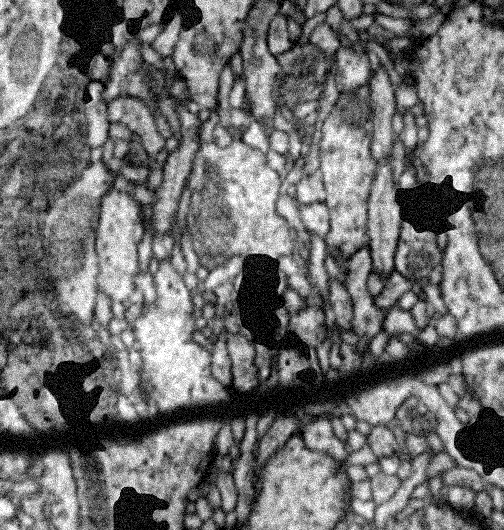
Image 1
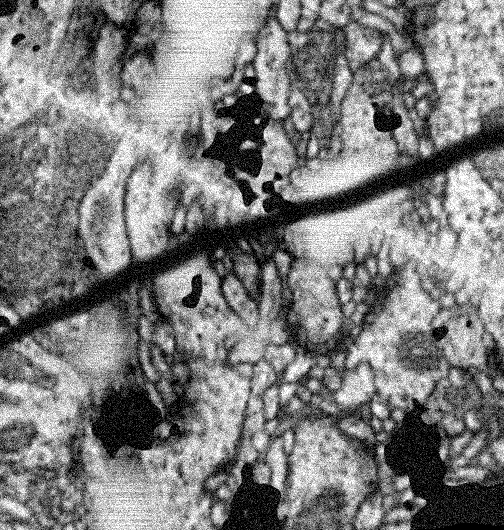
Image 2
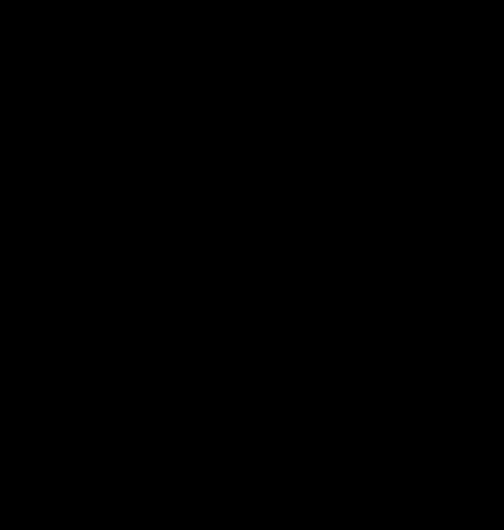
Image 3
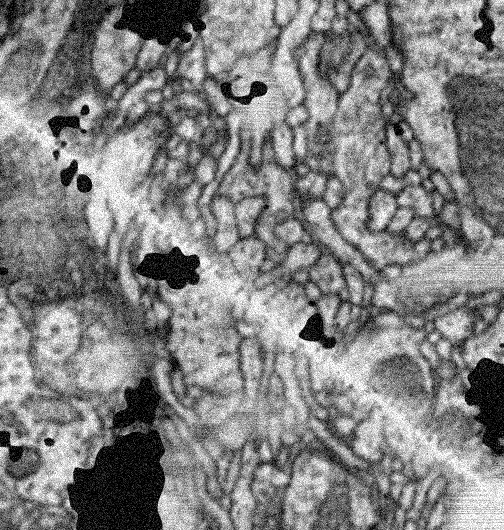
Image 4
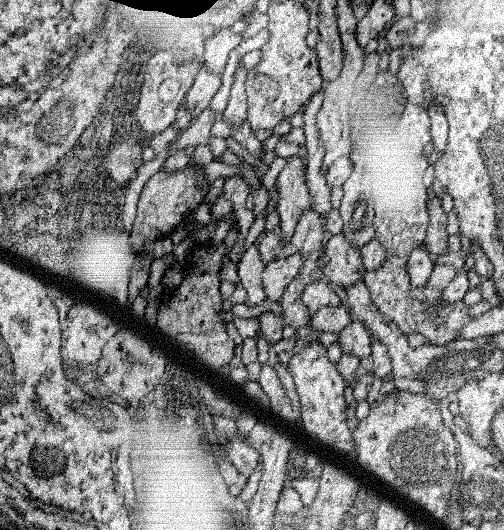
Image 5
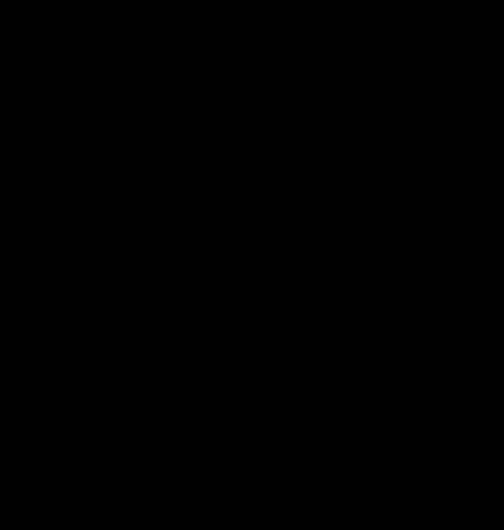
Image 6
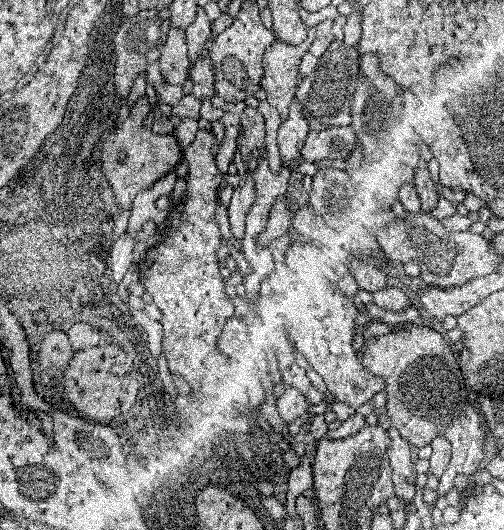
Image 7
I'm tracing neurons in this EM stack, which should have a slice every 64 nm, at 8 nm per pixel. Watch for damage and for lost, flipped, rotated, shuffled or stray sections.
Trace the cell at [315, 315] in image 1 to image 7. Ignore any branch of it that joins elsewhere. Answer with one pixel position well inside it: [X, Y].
[372, 279]

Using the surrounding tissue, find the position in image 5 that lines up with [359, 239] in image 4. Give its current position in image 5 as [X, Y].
[387, 304]

